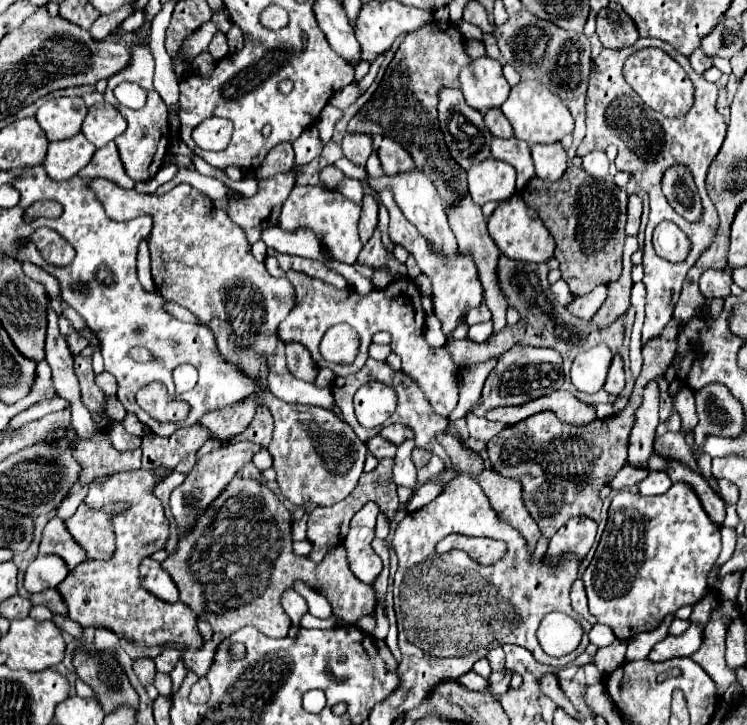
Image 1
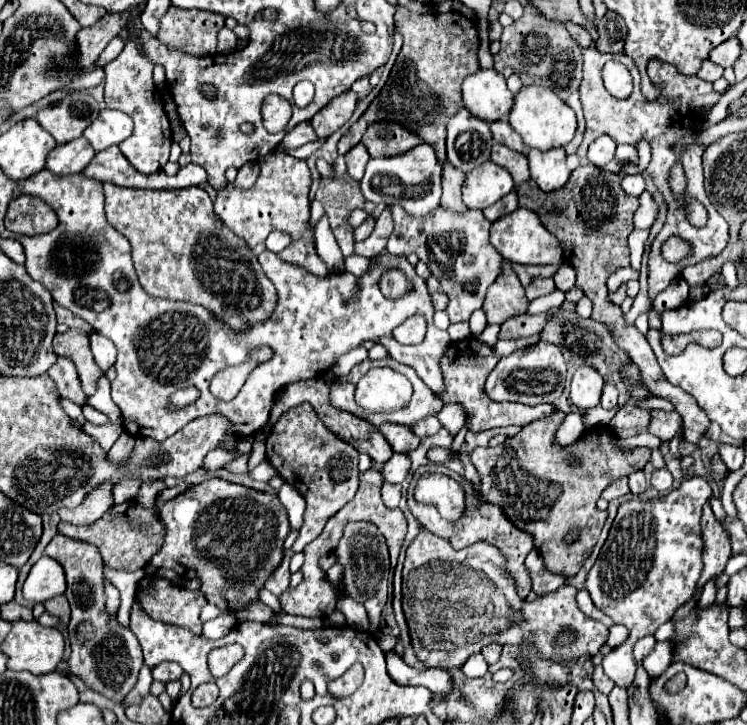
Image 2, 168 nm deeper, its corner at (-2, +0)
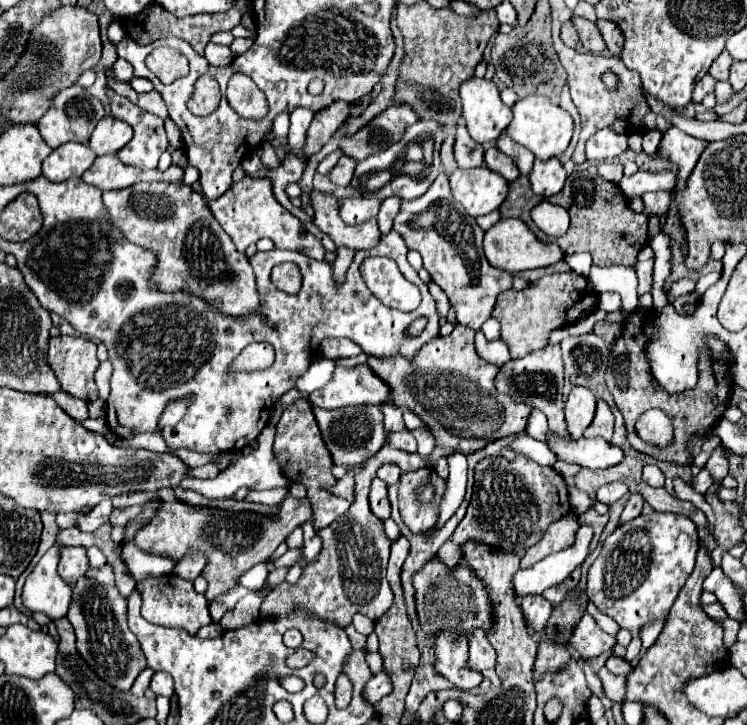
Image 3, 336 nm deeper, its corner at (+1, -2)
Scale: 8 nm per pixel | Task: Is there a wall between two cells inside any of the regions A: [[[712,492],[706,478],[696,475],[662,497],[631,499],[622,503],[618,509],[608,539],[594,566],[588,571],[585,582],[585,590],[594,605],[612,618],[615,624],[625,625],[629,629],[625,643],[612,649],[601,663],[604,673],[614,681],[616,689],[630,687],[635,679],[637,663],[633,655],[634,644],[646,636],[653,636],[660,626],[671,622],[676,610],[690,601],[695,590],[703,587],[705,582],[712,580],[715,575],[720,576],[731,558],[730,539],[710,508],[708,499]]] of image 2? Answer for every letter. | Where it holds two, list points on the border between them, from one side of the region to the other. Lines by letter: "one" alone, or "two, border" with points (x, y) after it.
A: two, border (708, 502), (702, 507), (699, 522), (702, 542), (702, 567), (695, 584), (697, 588)

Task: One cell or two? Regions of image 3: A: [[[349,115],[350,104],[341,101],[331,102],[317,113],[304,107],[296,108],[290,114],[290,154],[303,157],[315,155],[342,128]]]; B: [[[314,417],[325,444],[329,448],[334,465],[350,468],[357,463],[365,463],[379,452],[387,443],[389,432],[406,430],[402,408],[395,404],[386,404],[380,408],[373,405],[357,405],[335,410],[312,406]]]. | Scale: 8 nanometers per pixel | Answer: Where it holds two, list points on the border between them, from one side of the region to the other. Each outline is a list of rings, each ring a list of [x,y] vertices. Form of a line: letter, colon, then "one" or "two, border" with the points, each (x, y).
A: two, border (315, 113), (306, 131), (303, 155)
B: two, border (380, 407), (383, 415), (383, 428), (387, 434)

